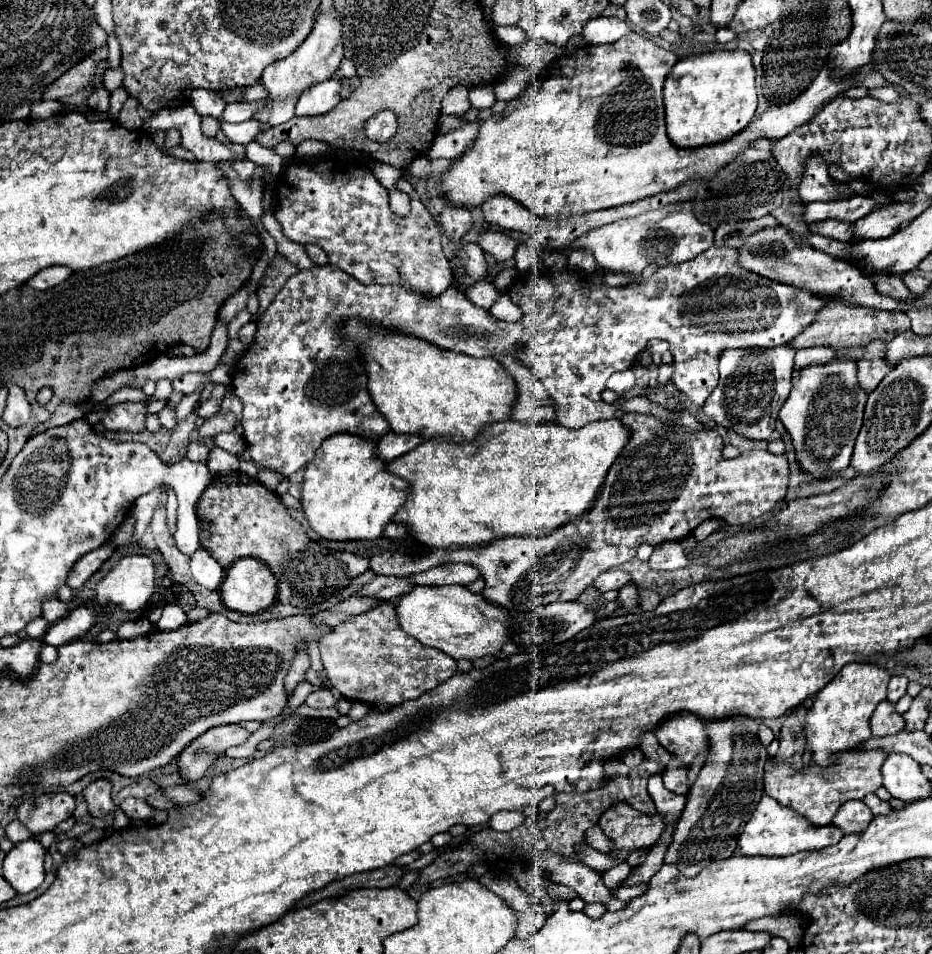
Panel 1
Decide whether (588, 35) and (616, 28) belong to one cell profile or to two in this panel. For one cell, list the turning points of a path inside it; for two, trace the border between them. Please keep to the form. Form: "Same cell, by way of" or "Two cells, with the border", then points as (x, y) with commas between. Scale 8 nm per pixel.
Same cell, by way of (602, 28)

